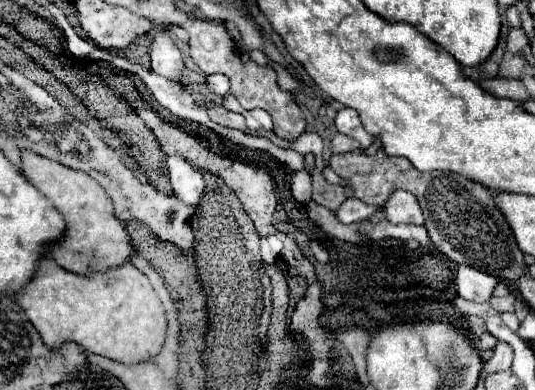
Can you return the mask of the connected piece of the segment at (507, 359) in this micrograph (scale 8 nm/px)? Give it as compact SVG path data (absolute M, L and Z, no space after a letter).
M499 341L497 347L495 347L495 355L493 359L485 365L485 373L499 373L499 371L507 371L511 367L511 361L513 361L513 349L509 343L503 343Z

